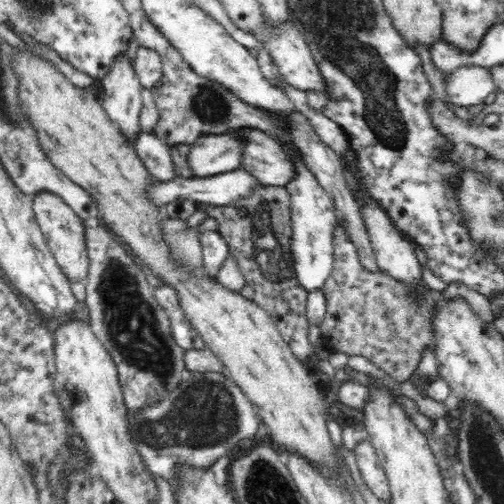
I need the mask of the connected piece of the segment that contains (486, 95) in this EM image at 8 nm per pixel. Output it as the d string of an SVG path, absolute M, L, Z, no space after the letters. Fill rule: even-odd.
M462 66L446 78L445 91L452 107L472 107L486 103L497 89L493 76L486 67Z

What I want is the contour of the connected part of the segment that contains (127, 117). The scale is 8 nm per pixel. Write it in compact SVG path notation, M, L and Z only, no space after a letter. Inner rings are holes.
M124 52L116 55L110 71L99 79L99 84L104 93L104 98L100 101L101 106L122 131L126 141L133 146L137 134L142 131L138 117L143 104L143 87L128 59L128 54Z

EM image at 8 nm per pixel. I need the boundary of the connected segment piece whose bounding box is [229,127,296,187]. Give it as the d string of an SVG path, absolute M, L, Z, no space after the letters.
M254 128L233 129L229 132L238 133L242 137L242 164L240 167L254 175L260 184L266 186L286 186L296 176L296 165L292 157L284 151L282 143L265 132Z

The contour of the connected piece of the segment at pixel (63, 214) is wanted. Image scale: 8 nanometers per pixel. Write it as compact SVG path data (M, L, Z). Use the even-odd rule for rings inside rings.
M42 191L31 196L31 198L37 223L62 272L68 277L68 280L84 282L90 266L86 237L84 236L86 227L84 227L83 219L78 217L74 210L66 204L66 201L56 193Z

